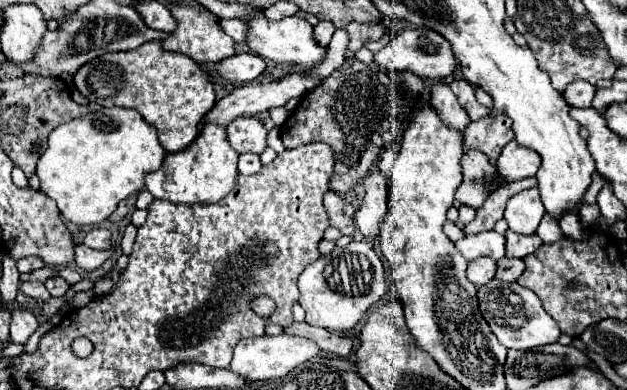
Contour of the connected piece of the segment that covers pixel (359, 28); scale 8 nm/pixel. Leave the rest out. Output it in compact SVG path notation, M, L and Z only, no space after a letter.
M349 21L345 25L345 31L349 35L349 43L347 49L349 51L357 51L365 45L365 41L375 41L383 35L385 27L383 23L357 23L357 21Z

